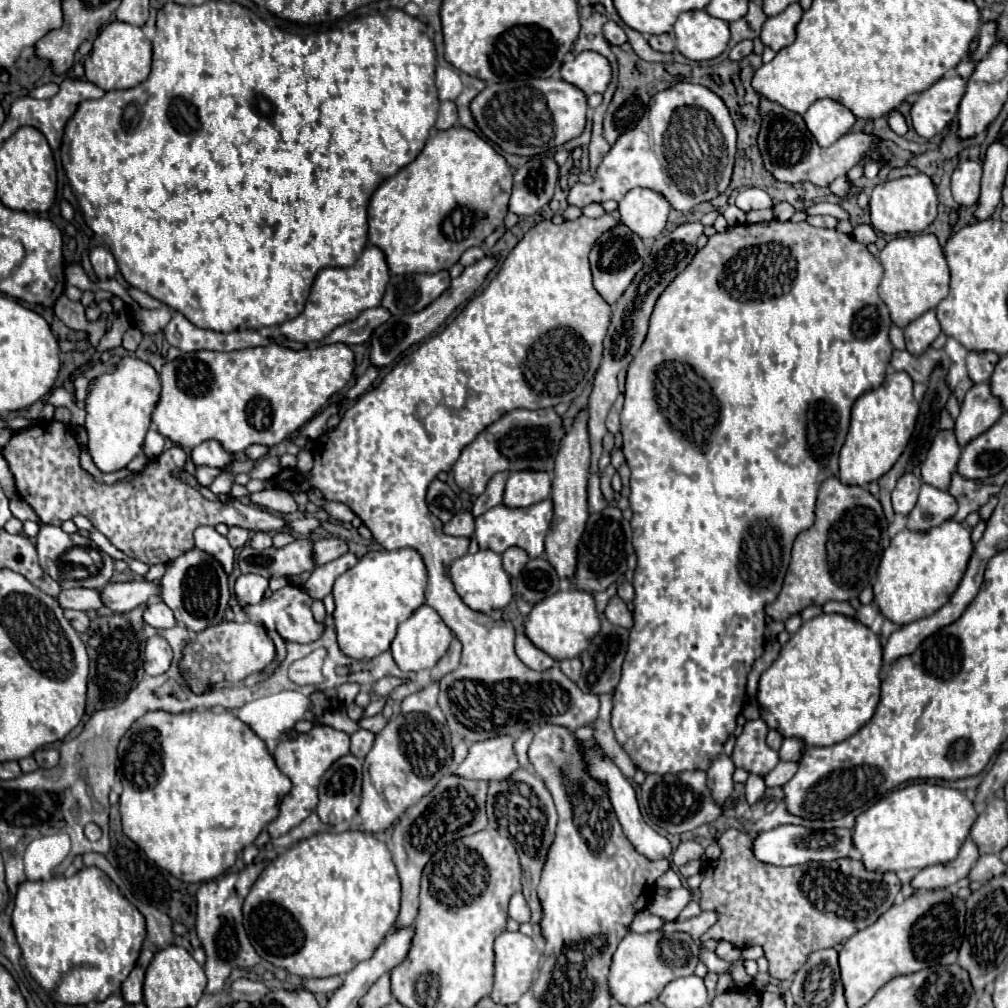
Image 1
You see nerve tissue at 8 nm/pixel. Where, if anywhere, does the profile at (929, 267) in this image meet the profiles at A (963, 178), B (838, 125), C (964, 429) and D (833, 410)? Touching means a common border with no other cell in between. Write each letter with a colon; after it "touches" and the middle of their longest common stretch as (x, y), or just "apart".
A: apart
B: apart
C: apart
D: touches (879, 294)

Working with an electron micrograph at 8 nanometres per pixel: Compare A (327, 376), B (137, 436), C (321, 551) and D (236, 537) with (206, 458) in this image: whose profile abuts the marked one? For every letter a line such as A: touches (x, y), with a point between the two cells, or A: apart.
A: touches (217, 442)
B: apart
C: apart
D: apart

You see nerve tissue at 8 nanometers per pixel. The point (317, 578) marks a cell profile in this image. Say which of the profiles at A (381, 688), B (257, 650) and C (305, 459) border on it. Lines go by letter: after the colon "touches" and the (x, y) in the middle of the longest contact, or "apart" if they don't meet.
A: apart
B: apart
C: apart

